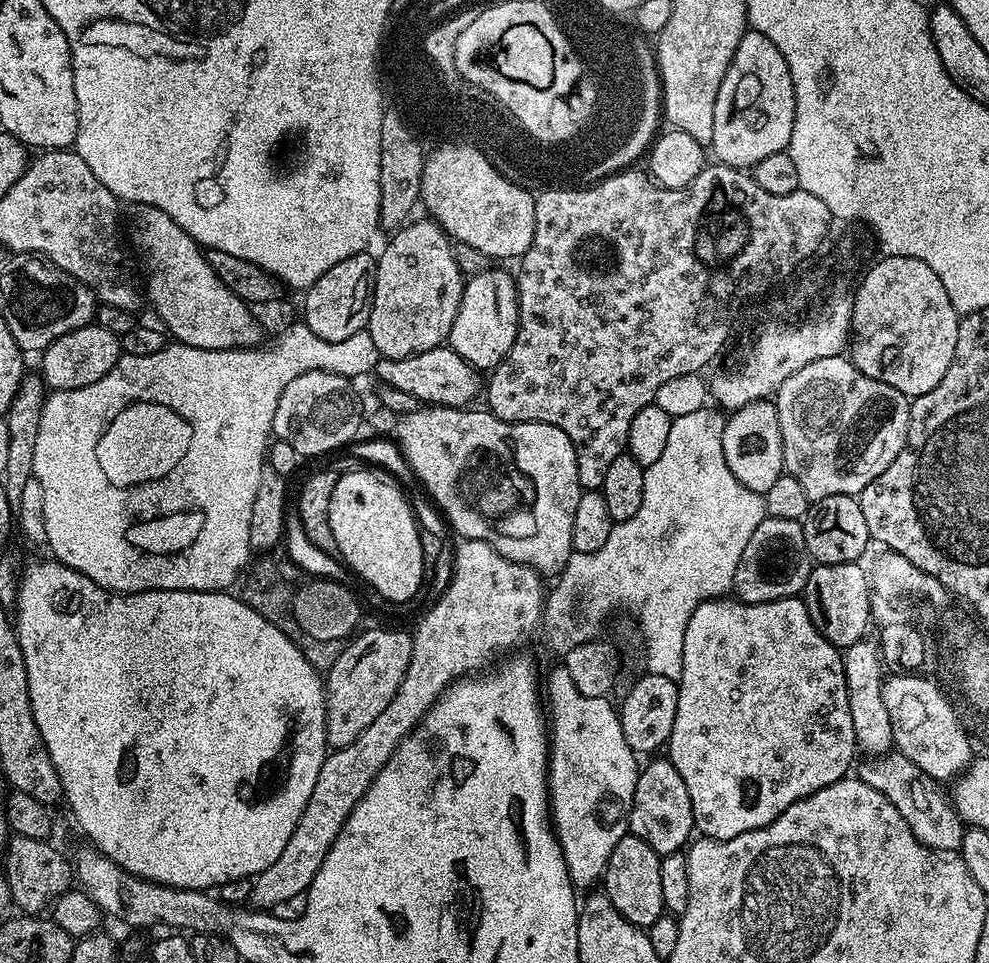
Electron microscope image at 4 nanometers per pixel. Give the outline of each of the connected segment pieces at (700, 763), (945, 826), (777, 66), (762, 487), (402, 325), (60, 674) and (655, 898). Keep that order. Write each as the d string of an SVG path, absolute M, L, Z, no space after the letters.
M791 596L790 598L782 598L774 602L762 602L761 604L744 604L741 600L735 598L717 598L702 602L698 606L698 610L694 610L694 614L690 614L690 622L686 622L686 638L682 638L682 674L678 681L678 714L674 714L674 730L670 734L670 738L666 745L666 756L667 759L672 761L672 765L676 767L678 774L682 774L682 782L686 782L686 791L690 793L692 823L695 831L699 833L701 837L710 840L729 840L730 838L738 838L738 834L746 834L747 832L758 830L762 826L774 822L774 818L778 818L787 808L794 806L794 802L798 802L802 798L806 798L810 794L814 794L818 790L822 790L834 782L843 780L849 775L848 767L851 766L852 759L854 759L853 764L857 759L858 749L856 747L856 735L854 734L854 718L850 718L850 698L848 697L846 674L844 673L844 657L841 649L835 648L835 646L816 629L814 622L810 618L810 614L806 610L804 601L800 596Z
M893 750L882 756L861 759L858 778L866 782L866 786L874 786L878 794L882 794L906 818L914 838L922 842L927 848L939 852L954 852L962 846L965 823L956 812L949 793L941 781L924 773L910 760Z
M751 30L744 33L742 42L738 42L738 50L730 62L730 70L726 70L726 78L722 78L722 86L718 86L718 98L714 102L714 138L710 145L717 161L729 164L731 168L748 170L762 158L770 158L770 154L785 151L790 142L790 134L794 130L794 114L796 113L796 99L794 98L794 82L790 78L790 66L786 60L760 32Z
M771 399L755 400L746 406L735 409L725 419L722 430L722 454L726 454L726 466L730 466L730 474L746 486L746 490L754 490L761 494L768 492L778 478L785 475L784 455L782 454L782 426L778 426L778 410Z
M413 219L393 231L392 241L378 252L366 331L386 360L401 360L441 347L462 302L466 277L454 262L453 241L435 220L423 219Z
M47 558L47 559L48 559L48 560L36 560L36 561L34 561L34 562L33 562L33 564L32 564L32 565L30 565L30 566L29 566L29 568L27 568L27 567L25 567L25 568L24 568L24 569L23 569L23 571L21 571L21 573L20 573L20 589L19 589L19 590L18 590L18 594L17 594L17 595L16 595L16 602L15 602L15 605L14 605L14 611L16 611L16 616L15 616L15 612L14 612L14 627L15 627L15 630L16 630L16 637L17 637L17 638L18 638L18 642L19 642L19 643L20 643L20 649L21 649L21 650L22 650L22 658L23 658L23 659L24 659L24 661L25 661L25 662L26 662L26 682L27 682L27 683L28 683L28 689L29 689L29 690L30 690L30 706L31 706L31 707L32 707L32 709L33 709L33 710L34 710L34 722L38 722L38 734L42 734L42 742L43 742L43 743L44 743L44 745L45 745L45 746L46 746L46 750L47 750L47 751L48 751L48 753L49 753L49 754L50 754L50 762L54 762L54 770L58 770L58 778L59 778L59 779L60 779L60 781L61 781L61 782L62 782L62 790L63 790L63 791L64 791L64 794L63 794L63 799L64 799L64 800L65 800L65 801L66 801L66 804L67 804L67 800L68 800L68 804L69 804L69 806L70 806L70 807L72 807L72 812L73 812L73 814L74 814L74 815L76 815L76 824L77 824L77 826L78 826L78 827L80 827L80 828L81 828L81 830L82 830L82 831L84 831L84 832L85 832L85 834L86 834L86 835L88 835L88 836L89 836L89 838L90 838L90 839L92 839L92 840L89 840L89 841L90 841L90 844L91 844L91 847L94 847L94 848L96 848L96 849L97 849L97 850L98 850L98 851L100 851L100 852L101 852L101 854L103 854L103 855L104 855L104 856L108 856L108 857L109 857L109 858L110 858L110 859L112 859L112 861L114 861L114 863L116 863L116 864L117 864L117 865L118 865L118 866L122 866L122 867L123 867L123 868L125 868L125 869L126 869L126 871L128 871L128 872L129 872L129 873L130 873L130 874L134 874L134 875L135 875L135 876L140 876L140 877L142 877L142 879L144 879L144 880L152 880L152 881L153 881L153 882L155 882L155 884L165 884L165 885L166 885L166 886L170 886L170 887L171 887L171 888L198 888L198 889L201 889L201 890L212 890L212 889L215 889L215 888L216 888L216 887L217 887L217 886L219 886L219 885L222 885L222 884L225 884L225 883L226 883L226 882L230 882L230 881L231 881L231 880L243 880L243 881L247 881L247 880L248 880L248 879L249 879L249 878L255 878L255 877L256 877L256 876L257 876L257 874L259 874L259 873L260 873L260 872L261 872L261 871L262 871L262 870L266 870L266 866L274 866L274 862L278 862L278 858L279 858L279 857L280 857L280 855L282 855L282 854L283 854L283 853L284 853L284 851L285 851L285 850L286 850L286 842L290 842L290 834L294 834L294 826L295 826L295 825L296 825L296 823L297 823L297 822L298 822L298 818L302 818L302 810L306 810L306 802L310 802L310 794L314 794L314 782L318 782L318 770L322 770L322 762L323 762L323 761L324 761L324 757L325 757L325 755L326 755L326 745L327 745L327 744L328 744L328 735L327 735L327 734L326 734L326 710L325 710L325 709L324 709L324 693L325 693L325 691L326 691L326 684L325 684L325 681L324 681L324 680L323 680L323 679L322 679L322 676L321 676L321 673L320 673L320 672L318 672L318 671L317 671L317 670L316 670L316 668L315 668L315 667L314 667L314 666L312 666L312 665L311 665L311 664L310 664L310 662L309 662L309 661L308 661L308 660L307 660L307 659L306 659L306 657L305 657L305 656L304 656L304 654L303 654L303 650L302 650L302 649L300 649L300 648L299 648L299 647L298 647L298 645L297 645L297 644L295 644L295 642L294 642L294 641L292 641L292 640L291 640L291 638L289 638L289 637L288 637L288 636L287 636L287 635L286 635L286 634L284 634L284 633L283 633L283 632L282 632L282 630L278 630L278 626L274 626L274 625L273 625L273 624L272 624L272 623L270 623L270 621L268 621L268 620L267 620L267 619L266 619L266 618L262 618L262 614L258 614L258 613L257 613L257 612L256 612L256 611L255 611L255 610L254 610L254 609L252 609L252 608L251 608L251 606L249 606L249 604L247 604L247 602L245 602L245 601L244 601L244 600L243 600L243 599L241 599L241 597L240 597L240 600L239 600L239 598L238 598L238 597L236 597L236 596L228 596L228 595L232 595L232 594L229 594L229 593L228 593L228 592L227 592L227 591L222 591L222 592L187 592L187 591L186 591L186 590L150 590L150 591L149 591L149 592L125 592L125 593L123 593L123 592L111 592L111 591L110 591L110 590L106 590L106 589L105 589L105 588L103 588L103 587L102 587L102 586L98 586L98 585L97 585L97 584L95 584L95 583L94 583L94 581L92 581L92 580L91 580L91 579L90 579L90 578L86 578L86 574L82 574L82 573L81 573L81 572L79 572L79 571L78 571L78 570L74 570L74 569L73 569L73 568L67 568L67 567L66 567L66 566L65 566L65 565L64 565L64 564L61 564L61 563L60 563L60 561L59 561L59 560L57 560L57 559L55 559L55 558Z
M632 833L619 840L608 859L602 877L604 893L614 903L615 909L631 924L647 928L665 911L662 902L661 862L662 858L653 847Z

